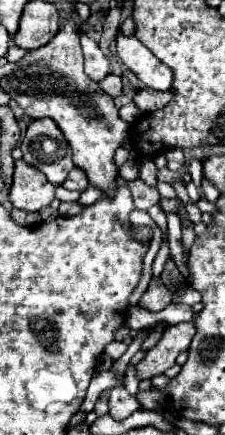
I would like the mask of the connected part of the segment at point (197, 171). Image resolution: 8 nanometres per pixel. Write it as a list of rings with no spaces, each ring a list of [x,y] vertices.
[[[193,160],[191,164],[189,164],[189,174],[191,174],[191,180],[193,180],[193,184],[197,186],[197,190],[200,194],[201,199],[205,199],[203,194],[203,186],[201,186],[201,162],[199,160]]]

